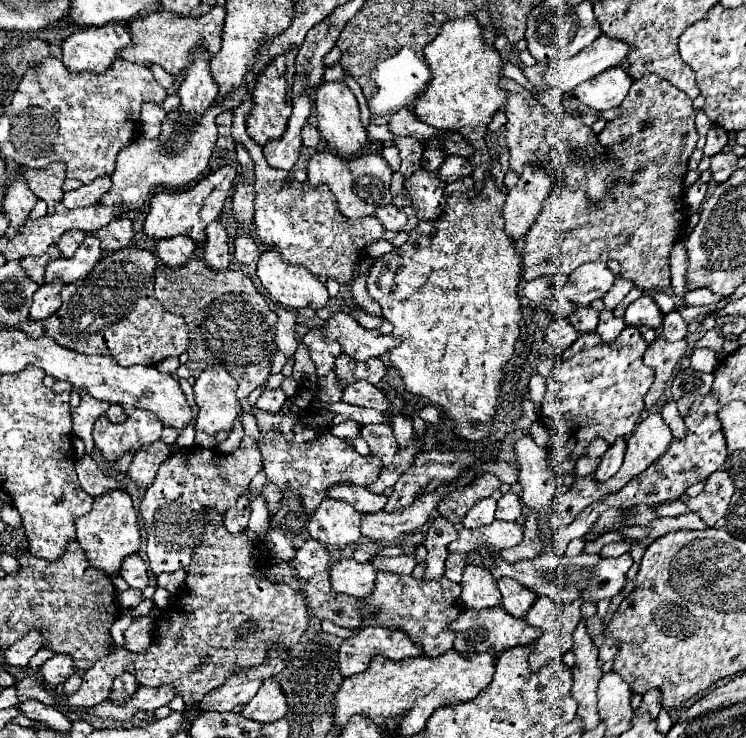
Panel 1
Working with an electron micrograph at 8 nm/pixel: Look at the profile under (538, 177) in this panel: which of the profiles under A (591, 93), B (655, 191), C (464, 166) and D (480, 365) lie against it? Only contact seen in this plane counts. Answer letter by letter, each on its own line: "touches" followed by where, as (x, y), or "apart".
A: apart
B: touches (537, 216)
C: apart
D: touches (504, 222)

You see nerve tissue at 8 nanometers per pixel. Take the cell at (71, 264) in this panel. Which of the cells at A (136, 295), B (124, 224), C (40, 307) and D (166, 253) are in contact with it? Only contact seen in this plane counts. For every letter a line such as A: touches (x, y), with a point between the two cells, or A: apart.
A: touches (88, 273)
B: touches (99, 242)
C: touches (55, 279)
D: apart

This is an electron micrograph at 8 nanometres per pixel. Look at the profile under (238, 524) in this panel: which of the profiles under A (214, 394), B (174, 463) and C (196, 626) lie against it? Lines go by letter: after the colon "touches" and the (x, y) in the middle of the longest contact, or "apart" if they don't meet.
A: apart
B: touches (235, 504)
C: touches (227, 529)

